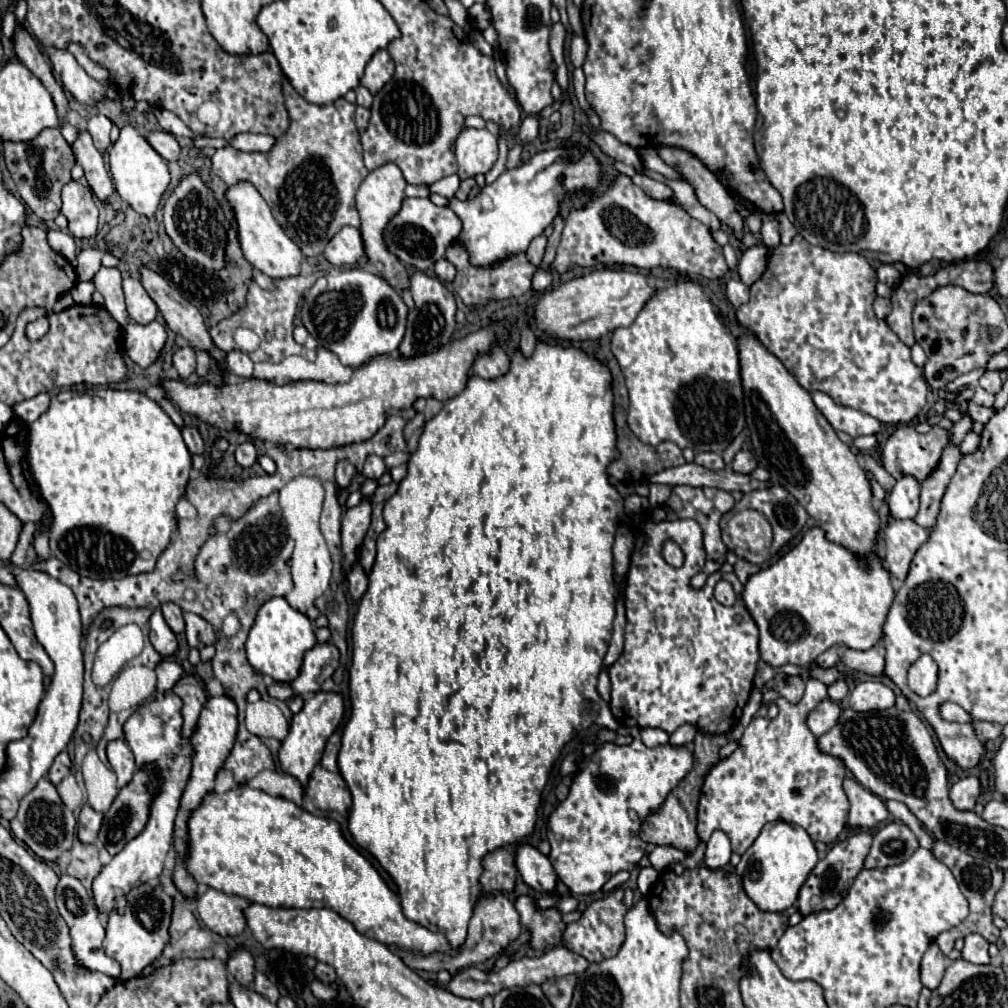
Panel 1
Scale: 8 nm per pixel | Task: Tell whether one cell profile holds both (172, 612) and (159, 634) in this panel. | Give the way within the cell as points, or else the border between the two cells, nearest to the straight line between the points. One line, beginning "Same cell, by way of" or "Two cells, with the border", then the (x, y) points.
Two cells, with the border (160, 608), (162, 614), (164, 615), (164, 620), (166, 621), (166, 624), (168, 624), (168, 626), (172, 629), (172, 632), (175, 632), (176, 635)

